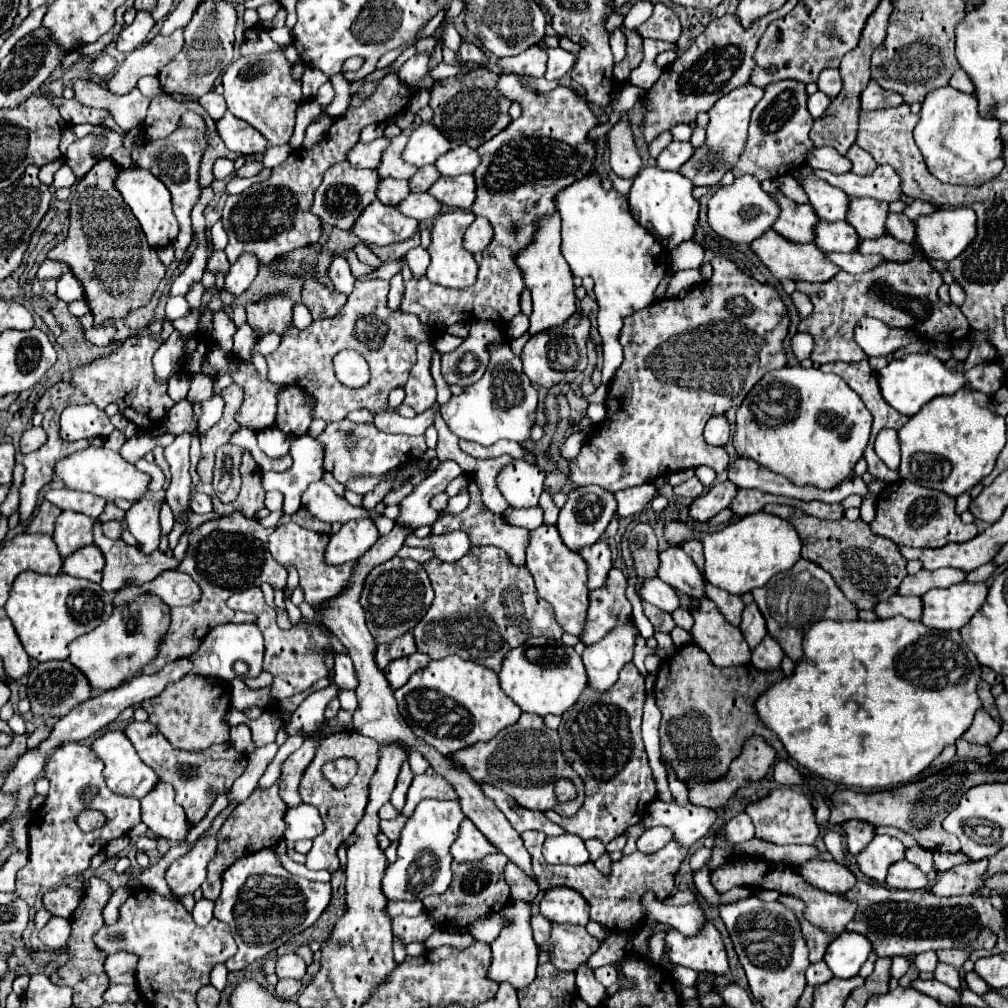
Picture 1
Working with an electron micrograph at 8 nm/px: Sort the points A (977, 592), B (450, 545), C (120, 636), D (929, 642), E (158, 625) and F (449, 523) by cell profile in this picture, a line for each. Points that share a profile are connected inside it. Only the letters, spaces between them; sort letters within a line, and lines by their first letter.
A
B
C E
D
F

